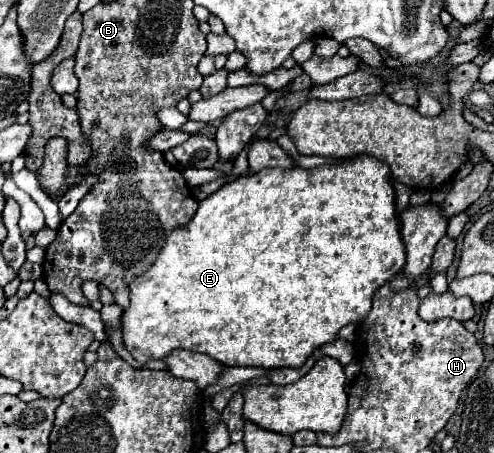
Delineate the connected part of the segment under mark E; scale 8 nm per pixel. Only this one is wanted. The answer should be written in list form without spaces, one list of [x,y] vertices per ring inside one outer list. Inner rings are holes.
[[[361,156],[335,166],[321,166],[313,170],[265,168],[253,176],[241,176],[233,182],[227,182],[215,194],[199,202],[199,210],[195,212],[195,218],[191,218],[189,224],[173,228],[153,266],[129,284],[129,308],[125,308],[121,316],[123,344],[131,352],[131,356],[143,364],[147,360],[167,358],[173,350],[183,348],[191,352],[203,352],[215,358],[217,362],[221,362],[223,366],[257,366],[267,370],[285,368],[285,366],[297,368],[305,364],[311,352],[315,352],[327,342],[333,342],[343,326],[365,318],[365,314],[369,314],[371,310],[373,292],[381,284],[391,280],[403,268],[403,264],[405,264],[405,246],[399,236],[395,190],[391,186],[389,168],[385,168],[383,162],[377,162],[377,158]]]

